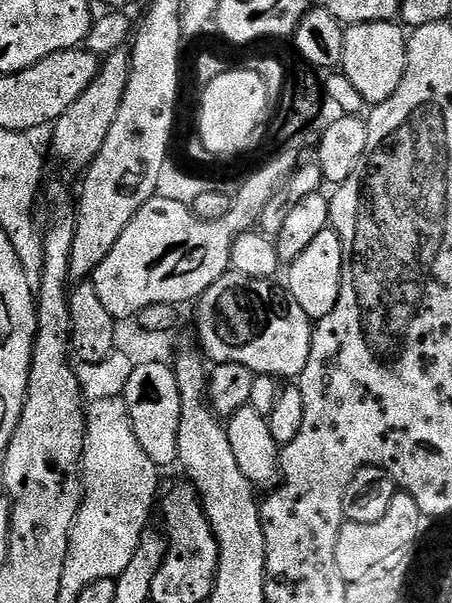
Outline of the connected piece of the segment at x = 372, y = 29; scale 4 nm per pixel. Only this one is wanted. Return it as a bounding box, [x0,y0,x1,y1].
[342,22,408,104]

